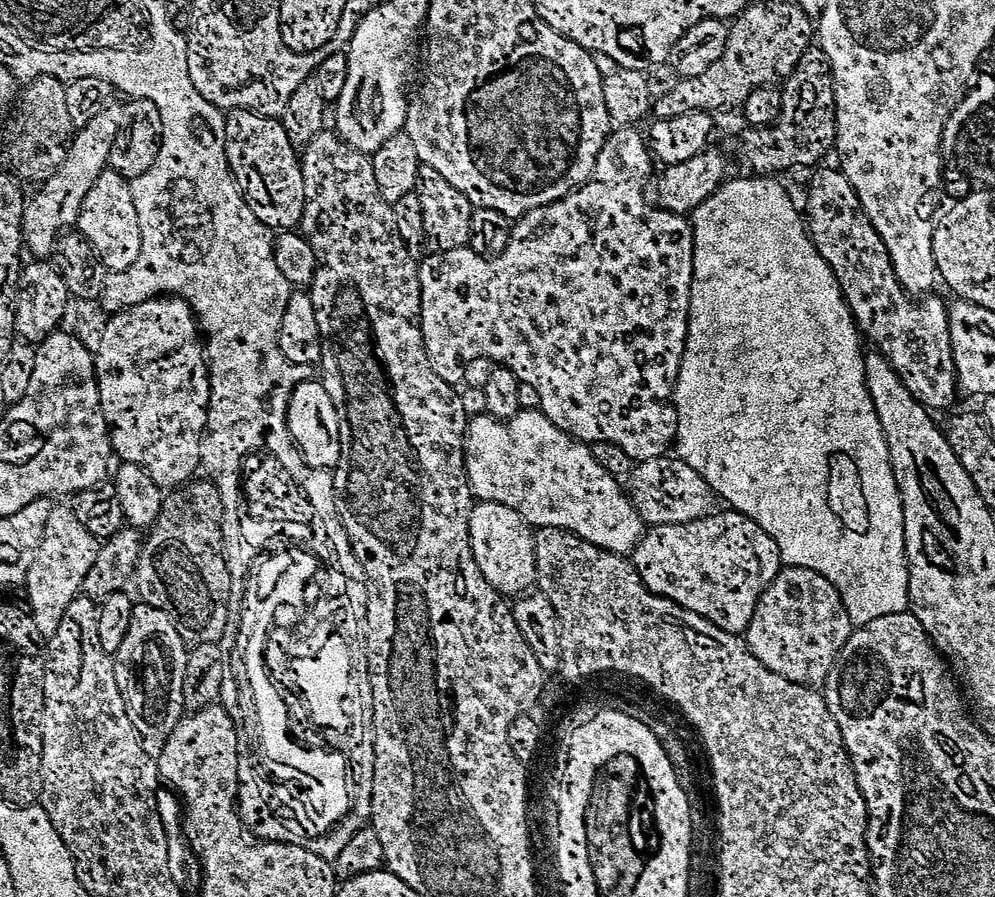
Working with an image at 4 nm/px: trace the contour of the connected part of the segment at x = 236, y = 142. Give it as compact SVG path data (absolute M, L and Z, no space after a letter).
M239 110L229 111L223 117L222 151L226 167L252 217L269 229L291 225L288 223L302 212L302 168L297 153L292 153L291 143L279 119Z

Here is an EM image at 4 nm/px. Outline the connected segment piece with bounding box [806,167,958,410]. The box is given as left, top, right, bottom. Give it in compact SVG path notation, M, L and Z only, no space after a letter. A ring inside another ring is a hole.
M835 167L823 168L812 172L812 181L808 184L806 231L818 254L835 274L836 283L844 293L851 319L862 333L863 339L867 343L869 340L872 343L871 347L888 359L892 369L900 375L906 390L910 390L910 394L919 404L923 404L929 410L950 407L952 399L958 396L958 381L952 361L952 343L948 334L948 311L945 301L940 301L936 294L932 294L921 299L924 300L921 304L912 304L913 297L900 287L896 272L888 262L886 246L869 222L850 182L844 177L843 172Z

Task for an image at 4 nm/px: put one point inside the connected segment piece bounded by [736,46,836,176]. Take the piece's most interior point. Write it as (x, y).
(803, 132)

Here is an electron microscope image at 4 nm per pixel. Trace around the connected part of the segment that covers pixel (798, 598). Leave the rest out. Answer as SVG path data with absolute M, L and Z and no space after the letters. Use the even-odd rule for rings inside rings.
M784 566L776 573L772 583L760 593L760 600L756 603L752 621L748 624L746 643L749 652L754 653L758 662L765 664L774 674L793 680L796 684L816 686L827 680L836 655L840 653L841 646L848 641L853 631L852 620L845 612L840 602L840 595L830 581L822 578L817 572L805 568Z

